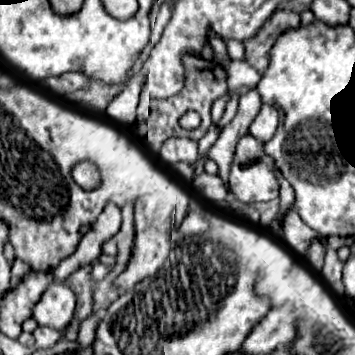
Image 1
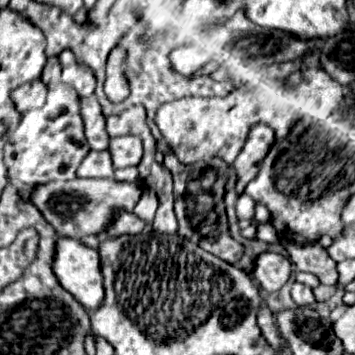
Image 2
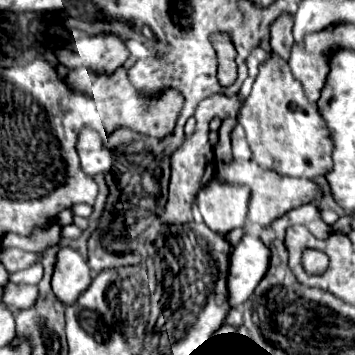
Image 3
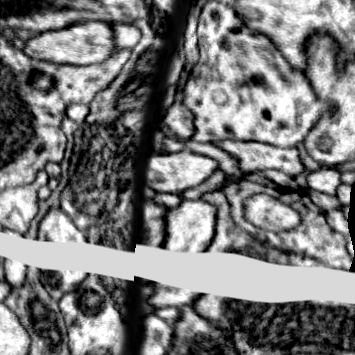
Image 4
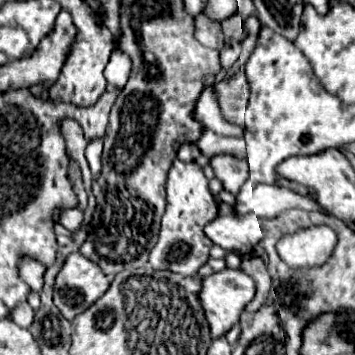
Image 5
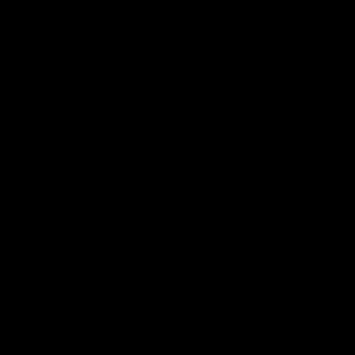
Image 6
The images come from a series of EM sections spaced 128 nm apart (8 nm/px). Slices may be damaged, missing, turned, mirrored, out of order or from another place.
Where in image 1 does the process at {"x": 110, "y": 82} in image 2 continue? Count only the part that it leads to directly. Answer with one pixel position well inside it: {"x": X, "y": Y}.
{"x": 192, "y": 120}

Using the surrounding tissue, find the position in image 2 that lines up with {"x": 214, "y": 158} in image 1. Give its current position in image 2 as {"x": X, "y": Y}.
{"x": 87, "y": 138}

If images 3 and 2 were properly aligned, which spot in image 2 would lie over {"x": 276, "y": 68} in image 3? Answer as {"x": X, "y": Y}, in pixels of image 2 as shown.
{"x": 64, "y": 78}

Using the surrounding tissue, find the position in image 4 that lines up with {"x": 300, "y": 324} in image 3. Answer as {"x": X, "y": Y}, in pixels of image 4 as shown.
{"x": 275, "y": 324}

